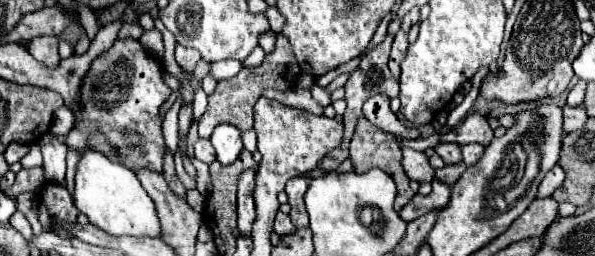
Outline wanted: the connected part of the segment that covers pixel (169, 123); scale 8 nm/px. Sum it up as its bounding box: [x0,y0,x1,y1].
[162,94,182,155]

